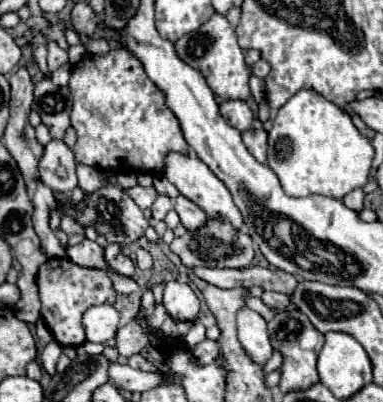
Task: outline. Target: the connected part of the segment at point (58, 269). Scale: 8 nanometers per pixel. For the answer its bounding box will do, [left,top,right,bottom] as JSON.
[37,258,115,346]

